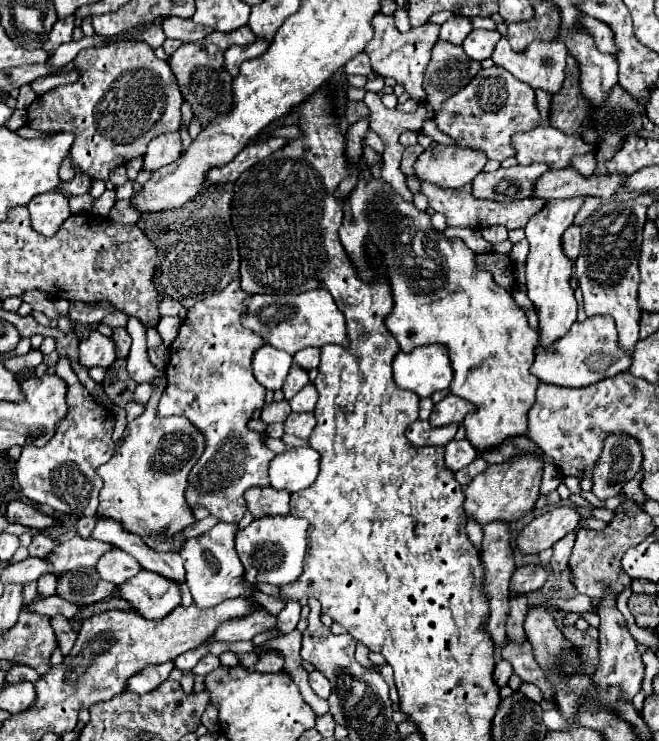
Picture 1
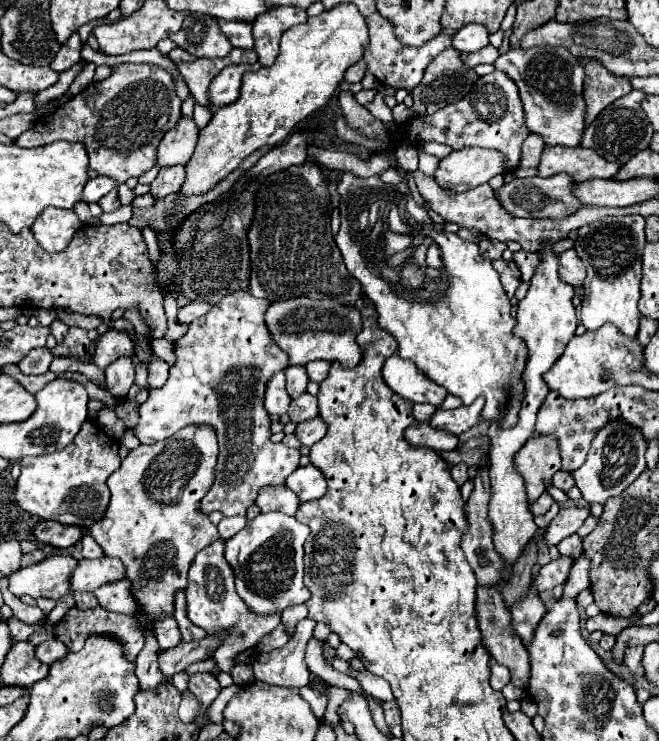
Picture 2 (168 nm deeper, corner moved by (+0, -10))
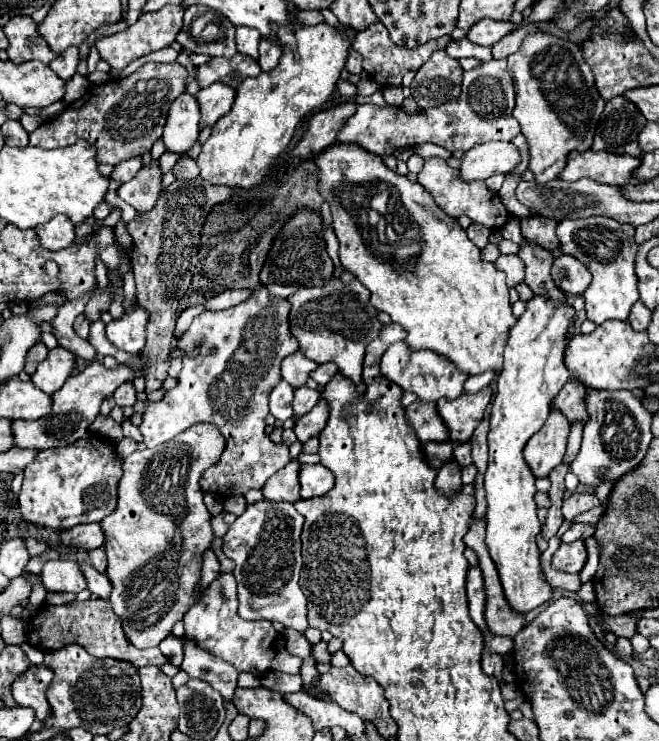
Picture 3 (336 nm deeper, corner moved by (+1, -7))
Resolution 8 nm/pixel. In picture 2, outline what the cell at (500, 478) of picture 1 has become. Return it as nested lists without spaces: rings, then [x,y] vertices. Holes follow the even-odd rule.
[[[534,434],[516,454],[516,470],[524,476],[528,500],[534,502],[550,484],[554,472],[560,470],[556,438],[548,438],[548,434]]]

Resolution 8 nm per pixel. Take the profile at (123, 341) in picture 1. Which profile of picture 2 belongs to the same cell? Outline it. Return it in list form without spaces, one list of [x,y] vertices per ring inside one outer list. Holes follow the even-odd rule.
[[[118,358],[106,368],[106,382],[108,392],[114,398],[124,398],[134,384],[134,366],[130,358]]]

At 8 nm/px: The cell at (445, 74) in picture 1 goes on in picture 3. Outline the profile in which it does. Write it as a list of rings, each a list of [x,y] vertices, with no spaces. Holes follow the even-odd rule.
[[[445,49],[435,51],[429,61],[417,71],[411,83],[411,97],[419,109],[439,107],[459,97],[463,69],[457,59],[451,59]]]

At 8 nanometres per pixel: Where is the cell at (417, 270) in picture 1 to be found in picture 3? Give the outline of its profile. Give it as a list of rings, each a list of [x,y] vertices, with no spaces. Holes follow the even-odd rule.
[[[335,143],[333,147],[327,147],[323,153],[315,155],[315,163],[319,167],[319,191],[325,195],[325,201],[331,205],[331,213],[333,213],[333,229],[335,235],[339,239],[339,259],[343,263],[345,269],[349,269],[369,291],[371,291],[371,303],[375,303],[375,307],[379,311],[389,313],[393,323],[399,323],[405,331],[405,343],[409,345],[409,349],[431,349],[439,355],[443,355],[447,361],[451,361],[461,373],[473,377],[473,375],[481,375],[485,371],[495,371],[499,373],[501,363],[503,363],[503,347],[507,341],[507,331],[509,327],[517,321],[515,315],[511,313],[511,303],[509,303],[509,289],[505,285],[505,275],[503,271],[499,271],[493,263],[487,263],[483,259],[479,259],[479,249],[475,247],[475,243],[465,235],[465,229],[457,223],[457,219],[447,217],[437,203],[433,201],[433,197],[419,185],[419,183],[411,183],[407,177],[393,173],[391,169],[385,167],[385,163],[381,161],[381,157],[367,153],[365,149],[361,149],[359,145],[347,145],[347,143]]]

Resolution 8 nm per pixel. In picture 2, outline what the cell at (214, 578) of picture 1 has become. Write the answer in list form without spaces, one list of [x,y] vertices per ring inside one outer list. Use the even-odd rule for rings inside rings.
[[[216,540],[214,544],[196,554],[188,572],[186,600],[188,600],[188,618],[192,624],[204,628],[208,636],[216,636],[220,632],[226,634],[214,652],[214,660],[222,672],[230,672],[236,664],[236,656],[256,648],[256,644],[280,624],[278,614],[270,616],[252,614],[240,600],[234,586],[234,572],[224,560],[224,540]]]

